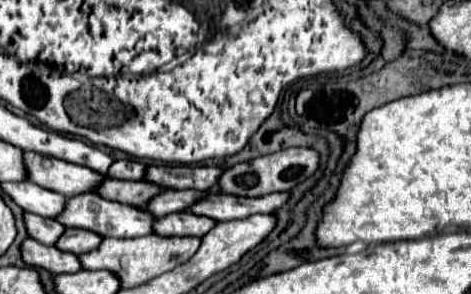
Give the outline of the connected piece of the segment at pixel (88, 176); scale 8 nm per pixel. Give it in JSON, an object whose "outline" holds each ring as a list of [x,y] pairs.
{"outline":[[[25,152],[25,166],[31,182],[59,192],[65,198],[95,192],[97,186],[105,180],[105,176],[99,176],[99,172],[67,164],[63,160],[39,156],[35,152]]]}

